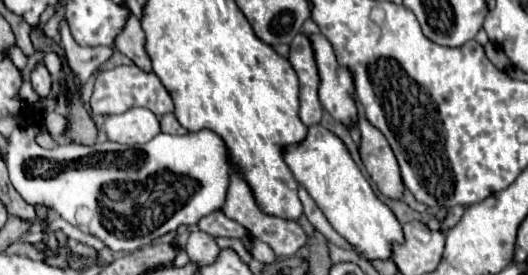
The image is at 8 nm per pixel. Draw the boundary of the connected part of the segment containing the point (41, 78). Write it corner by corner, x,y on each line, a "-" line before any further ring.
36,64
36,68
32,70
32,88
40,96
40,100
44,100
44,98
50,96
50,92
52,92
52,80
50,80
50,74
44,68
44,64

